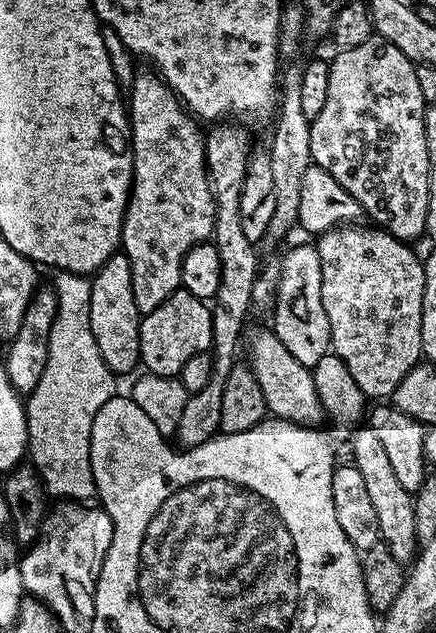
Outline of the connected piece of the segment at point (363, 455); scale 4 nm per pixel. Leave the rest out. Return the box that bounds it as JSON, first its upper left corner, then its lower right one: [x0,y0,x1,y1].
[350,424,420,563]

